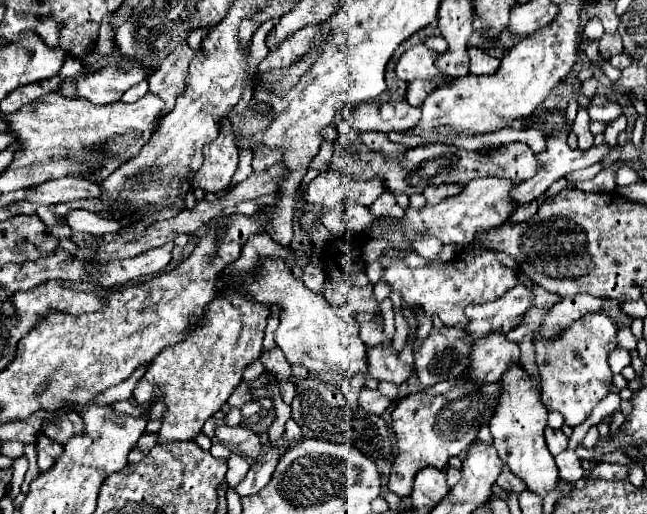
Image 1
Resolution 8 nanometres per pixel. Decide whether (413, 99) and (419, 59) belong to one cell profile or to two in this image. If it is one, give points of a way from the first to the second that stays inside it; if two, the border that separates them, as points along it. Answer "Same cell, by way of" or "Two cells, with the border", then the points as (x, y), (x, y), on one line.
Two cells, with the border (405, 85), (417, 80), (432, 82), (438, 85)

